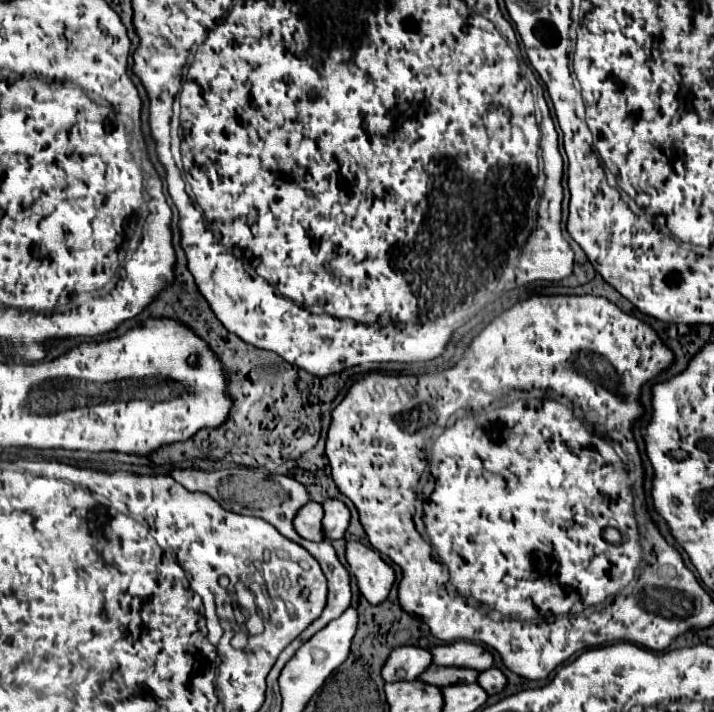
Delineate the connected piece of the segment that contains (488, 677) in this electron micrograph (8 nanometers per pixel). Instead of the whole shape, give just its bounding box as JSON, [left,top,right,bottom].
[478,668,508,694]

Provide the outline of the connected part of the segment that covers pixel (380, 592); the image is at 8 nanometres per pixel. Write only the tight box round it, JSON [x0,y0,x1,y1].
[346,542,394,604]

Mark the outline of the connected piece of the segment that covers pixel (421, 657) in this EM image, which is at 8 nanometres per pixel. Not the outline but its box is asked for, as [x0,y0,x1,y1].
[382,646,432,682]

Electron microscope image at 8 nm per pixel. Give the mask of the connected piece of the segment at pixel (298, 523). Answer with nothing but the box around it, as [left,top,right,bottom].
[294,502,326,542]

